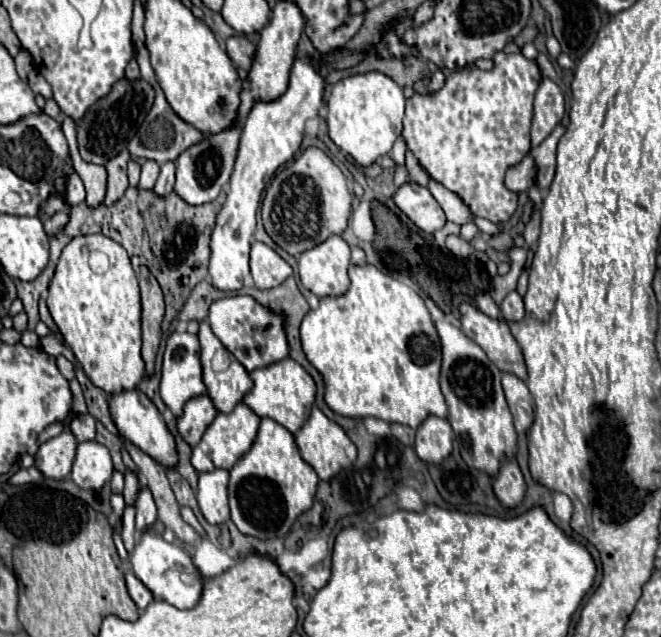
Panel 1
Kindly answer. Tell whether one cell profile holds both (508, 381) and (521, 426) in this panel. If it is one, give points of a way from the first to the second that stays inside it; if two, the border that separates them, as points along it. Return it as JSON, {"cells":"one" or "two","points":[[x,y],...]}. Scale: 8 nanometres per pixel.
{"cells":"one","points":[[513,402]]}

